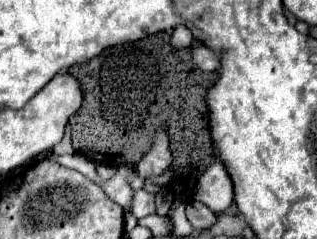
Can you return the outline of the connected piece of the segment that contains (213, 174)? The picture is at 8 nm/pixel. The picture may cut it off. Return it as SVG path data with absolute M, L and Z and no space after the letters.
M216 161L200 179L196 185L194 201L204 203L208 209L212 209L216 215L220 215L224 209L228 209L234 201L234 189L232 181L220 161Z

